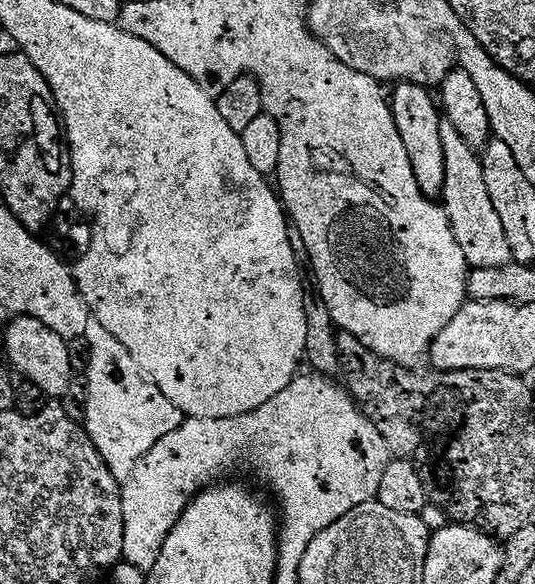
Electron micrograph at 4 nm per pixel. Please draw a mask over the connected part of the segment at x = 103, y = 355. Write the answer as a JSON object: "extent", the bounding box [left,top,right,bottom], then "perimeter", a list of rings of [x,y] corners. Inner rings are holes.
{"extent":[70,322,185,485],"perimeter":[[[88,322],[85,341],[72,342],[70,351],[75,357],[91,355],[87,363],[87,404],[81,419],[109,473],[121,485],[123,475],[135,467],[135,459],[144,458],[161,437],[169,437],[185,416],[133,361],[133,353],[100,323]]]}

